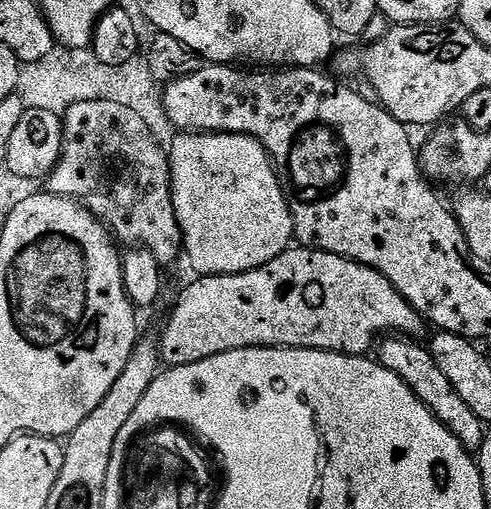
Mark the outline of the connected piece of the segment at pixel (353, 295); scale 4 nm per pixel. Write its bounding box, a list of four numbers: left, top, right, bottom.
[158,245,425,367]

